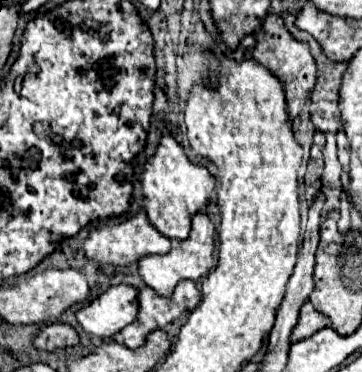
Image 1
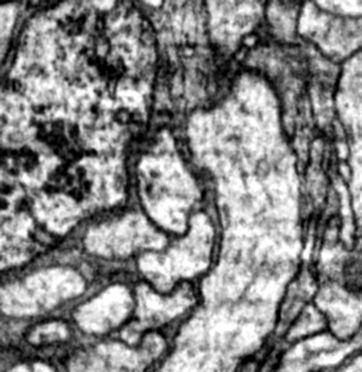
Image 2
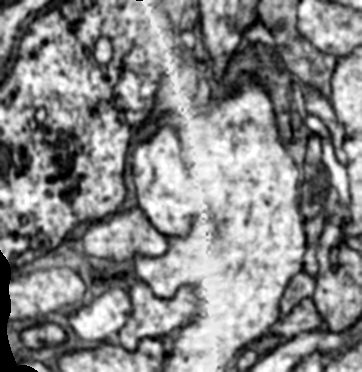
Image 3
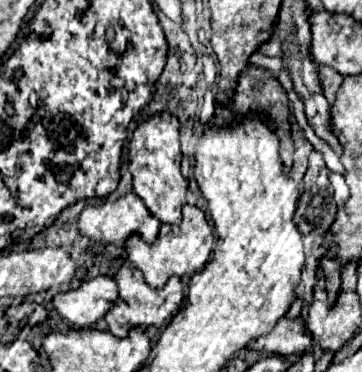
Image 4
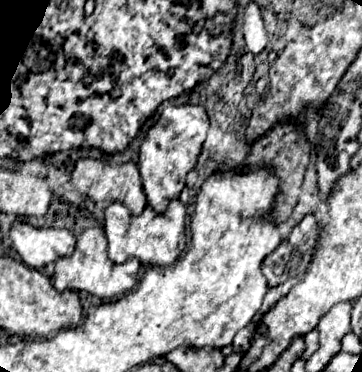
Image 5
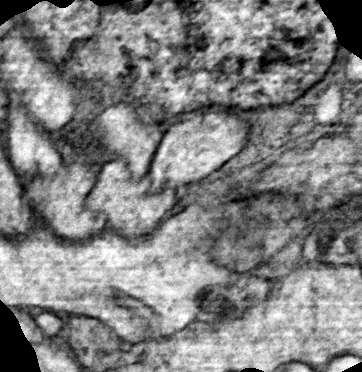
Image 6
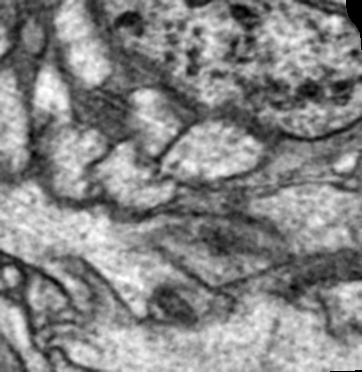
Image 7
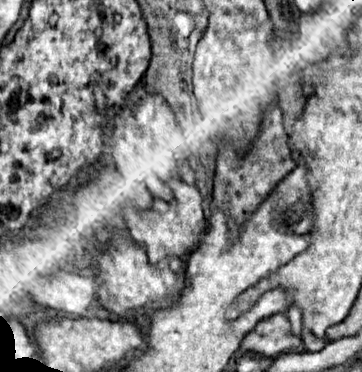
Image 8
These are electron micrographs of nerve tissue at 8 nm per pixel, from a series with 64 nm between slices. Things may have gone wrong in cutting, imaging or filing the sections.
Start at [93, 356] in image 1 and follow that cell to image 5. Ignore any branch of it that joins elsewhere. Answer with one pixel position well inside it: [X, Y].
[20, 301]

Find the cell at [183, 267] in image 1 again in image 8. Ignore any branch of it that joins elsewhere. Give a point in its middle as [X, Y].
[170, 230]

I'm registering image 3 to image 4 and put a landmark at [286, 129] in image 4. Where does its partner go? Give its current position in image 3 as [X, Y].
[281, 116]

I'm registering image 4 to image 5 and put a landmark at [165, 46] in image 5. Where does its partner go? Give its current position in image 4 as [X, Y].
[106, 67]

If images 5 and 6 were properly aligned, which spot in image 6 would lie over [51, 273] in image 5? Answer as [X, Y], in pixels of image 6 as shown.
[25, 186]

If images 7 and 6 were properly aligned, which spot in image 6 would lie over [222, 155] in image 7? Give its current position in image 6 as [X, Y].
[210, 144]

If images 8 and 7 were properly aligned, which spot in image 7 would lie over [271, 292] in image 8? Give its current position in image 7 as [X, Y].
[86, 287]

